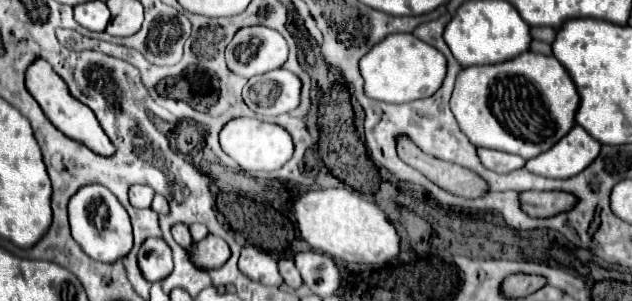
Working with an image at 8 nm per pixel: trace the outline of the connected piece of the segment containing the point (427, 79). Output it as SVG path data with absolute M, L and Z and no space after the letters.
M391 34L375 44L359 62L361 76L365 76L365 94L379 102L403 104L427 98L439 90L445 78L445 56L413 34Z

